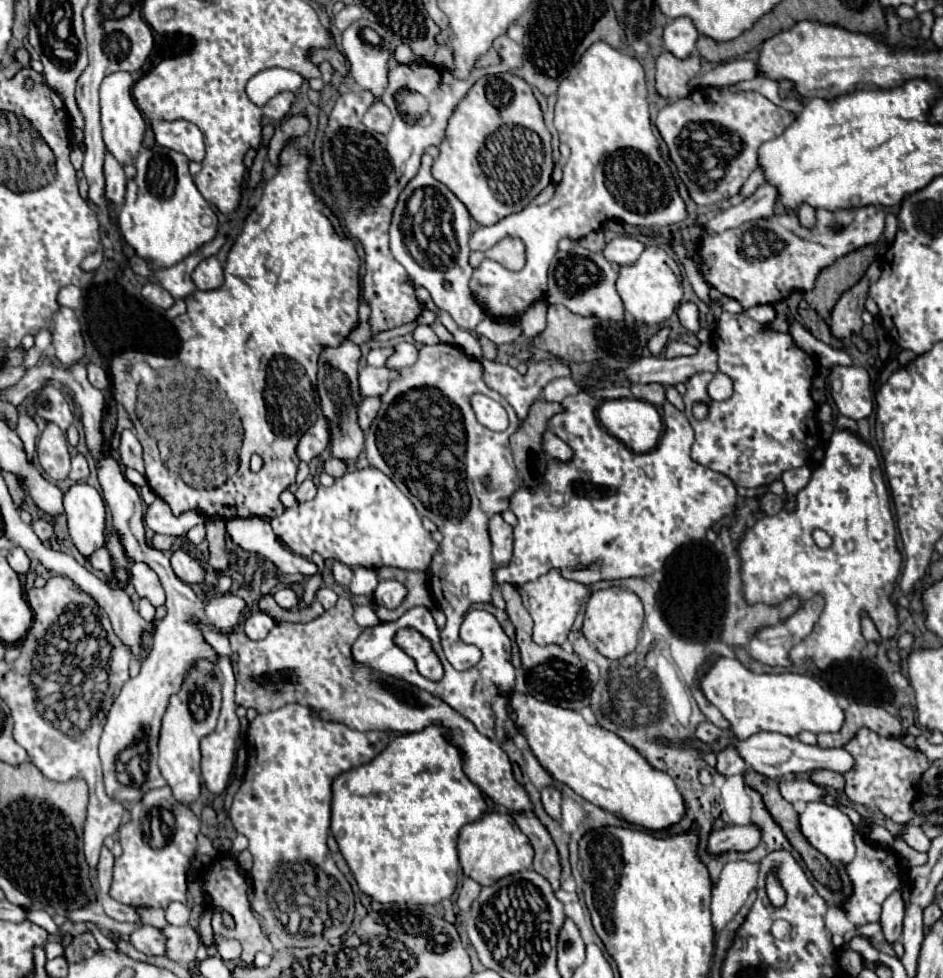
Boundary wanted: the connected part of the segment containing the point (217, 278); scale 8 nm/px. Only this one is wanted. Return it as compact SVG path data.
M216 256L204 258L196 266L196 270L192 274L192 280L194 280L198 290L216 290L216 288L220 288L222 282L224 282L224 274L222 274L222 266L220 266L218 258Z

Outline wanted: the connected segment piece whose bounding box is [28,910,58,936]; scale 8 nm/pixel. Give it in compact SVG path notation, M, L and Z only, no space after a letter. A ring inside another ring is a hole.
M44 910L28 912L28 920L30 920L30 922L34 922L34 924L38 924L38 926L42 926L48 934L58 936L58 926L56 926L56 924L54 924L54 920L48 916L48 912L44 912Z

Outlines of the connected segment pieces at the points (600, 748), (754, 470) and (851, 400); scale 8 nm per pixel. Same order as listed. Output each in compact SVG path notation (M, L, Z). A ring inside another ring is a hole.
M514 692L510 698L510 710L516 716L516 724L526 732L528 744L536 756L536 760L546 768L552 778L570 790L574 790L578 796L588 800L590 804L630 822L636 826L642 826L650 832L666 830L682 820L686 814L686 802L682 794L678 792L672 778L654 768L634 746L626 744L620 736L616 736L610 730L604 730L600 726L590 726L578 712L568 712L564 708L556 708L552 704L544 704L532 696L524 696L520 692Z
M722 312L714 330L714 346L718 352L718 368L720 372L728 374L734 382L734 394L728 400L716 402L706 396L706 386L712 380L712 372L694 374L686 382L686 418L690 420L696 442L692 446L692 458L702 466L728 476L736 486L742 488L760 488L764 484L772 484L780 480L784 470L800 468L806 464L806 458L818 444L818 426L816 426L816 404L810 396L812 388L812 374L816 370L816 360L798 348L790 334L780 332L766 332L762 324L744 316L744 314L730 314ZM702 402L708 406L708 416L704 420L696 420L692 416L692 406Z
M836 366L834 370L838 370L840 378L840 390L832 392L838 412L856 422L868 418L874 408L868 372L858 366Z

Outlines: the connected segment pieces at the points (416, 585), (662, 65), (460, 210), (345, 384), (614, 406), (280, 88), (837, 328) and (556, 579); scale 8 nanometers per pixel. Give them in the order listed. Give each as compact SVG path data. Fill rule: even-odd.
M380 568L378 578L380 580L398 580L408 590L404 602L398 608L394 608L394 610L376 608L376 614L378 614L380 622L398 620L404 612L408 612L414 606L426 606L426 608L436 606L432 590L428 586L428 574L424 574L424 572L404 572L404 570L398 570L398 568Z
M662 52L656 60L656 92L668 100L688 96L688 82L698 74L698 70L698 56L690 56L688 60L676 60L670 52Z
M430 154L422 156L420 172L398 198L390 226L390 250L406 268L412 284L424 286L432 294L434 304L446 310L460 328L474 330L486 318L486 312L474 300L468 286L472 278L472 268L468 264L470 216L464 204L430 174L432 162L434 158Z
M346 338L340 346L326 346L318 362L318 396L322 402L322 412L330 422L332 456L340 460L356 460L364 446L364 432L360 432L360 426L356 424L356 412L360 406L358 360L360 348Z
M636 398L602 400L596 408L600 424L630 450L650 452L660 438L662 418L650 402Z
M268 68L268 70L258 72L256 76L252 76L248 80L246 94L254 104L262 106L280 92L298 90L302 86L302 82L304 82L304 78L300 74L296 74L296 72L292 72L292 70Z
M872 264L870 270L864 274L864 278L840 296L838 304L832 310L832 320L830 320L830 330L838 340L846 340L852 334L862 332L864 324L862 324L860 314L864 312L868 288L870 288L870 284L874 284L878 280L878 276L880 276L878 264Z
M550 570L546 576L518 586L522 602L534 620L534 642L536 644L564 644L574 618L584 604L584 598L590 594L590 586L564 578L558 570Z

